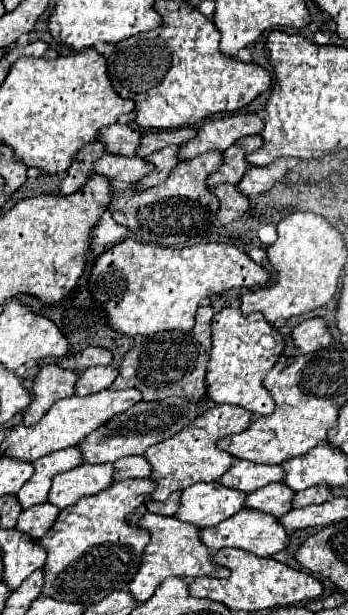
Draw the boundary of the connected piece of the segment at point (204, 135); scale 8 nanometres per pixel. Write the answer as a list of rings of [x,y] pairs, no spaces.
[[[236,113],[224,115],[220,119],[212,119],[198,127],[198,135],[180,147],[178,157],[194,159],[206,151],[226,151],[238,139],[246,135],[256,135],[264,129],[264,119],[258,113]]]

